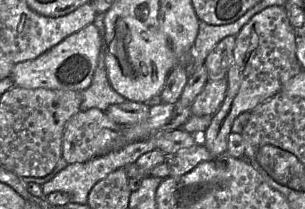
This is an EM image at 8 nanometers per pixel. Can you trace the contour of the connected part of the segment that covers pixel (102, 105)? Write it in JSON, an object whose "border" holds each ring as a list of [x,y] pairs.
{"border":[[[103,43],[98,55],[98,63],[91,84],[82,91],[82,102],[80,110],[86,111],[97,108],[106,111],[114,104],[120,104],[127,101],[122,95],[116,92],[109,83],[107,70],[105,66],[104,50],[106,44]]]}

